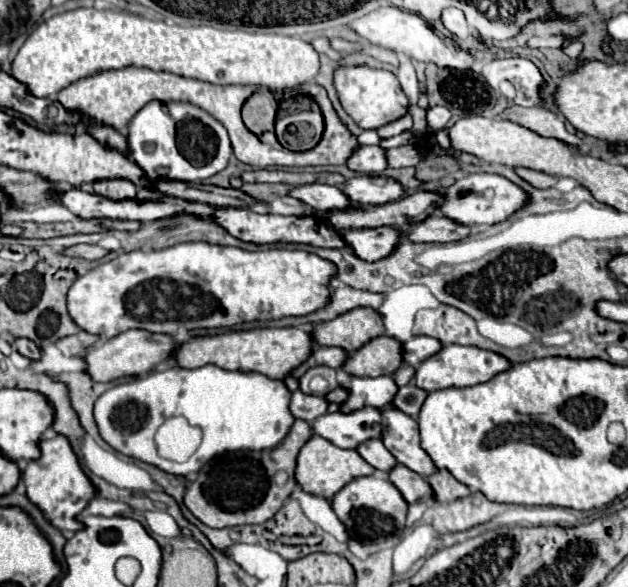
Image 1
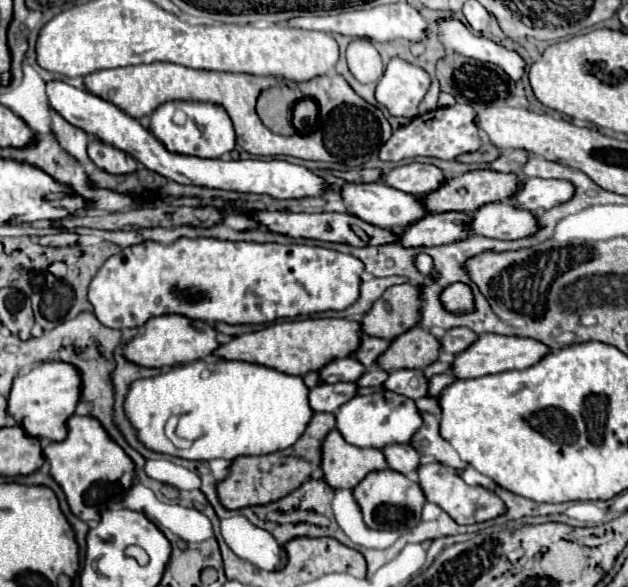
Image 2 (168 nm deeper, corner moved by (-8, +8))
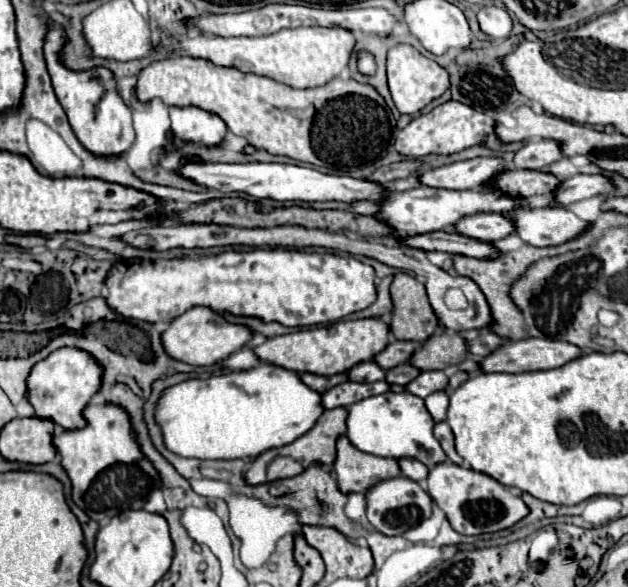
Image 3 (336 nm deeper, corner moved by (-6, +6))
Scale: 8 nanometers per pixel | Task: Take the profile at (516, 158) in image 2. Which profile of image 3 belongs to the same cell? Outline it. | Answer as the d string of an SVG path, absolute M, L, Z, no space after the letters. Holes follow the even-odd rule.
M530 140L522 150L514 156L516 168L542 170L544 166L560 160L564 154L560 150L560 142L556 140Z

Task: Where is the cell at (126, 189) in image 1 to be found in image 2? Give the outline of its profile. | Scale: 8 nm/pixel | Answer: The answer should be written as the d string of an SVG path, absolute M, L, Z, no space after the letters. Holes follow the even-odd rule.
M102 142L90 144L88 146L88 156L96 164L96 168L100 168L108 174L114 174L114 176L132 174L132 172L138 170L138 162L130 154L114 148L114 146L102 144Z

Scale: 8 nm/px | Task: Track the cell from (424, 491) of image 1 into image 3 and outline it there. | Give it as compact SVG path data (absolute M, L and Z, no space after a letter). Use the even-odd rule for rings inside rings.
M450 460L438 464L434 470L430 470L428 494L438 504L438 508L444 510L452 528L466 536L490 534L490 532L512 528L516 522L520 522L524 516L530 514L530 508L524 504L524 500L520 496L512 494L498 480L490 478L488 474L476 472L472 468L452 464Z

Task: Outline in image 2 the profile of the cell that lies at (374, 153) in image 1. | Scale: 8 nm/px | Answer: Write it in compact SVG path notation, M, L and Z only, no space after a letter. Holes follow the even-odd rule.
M454 104L450 108L436 108L428 114L416 116L410 124L394 130L390 140L380 148L378 158L380 160L390 160L390 162L400 162L406 158L416 158L416 156L434 156L442 160L454 160L460 154L466 152L476 152L480 148L480 130L474 126L476 112L470 106Z

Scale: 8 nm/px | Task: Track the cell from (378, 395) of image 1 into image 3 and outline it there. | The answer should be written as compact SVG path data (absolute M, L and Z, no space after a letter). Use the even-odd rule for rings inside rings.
M422 372L414 382L410 382L408 386L408 392L420 396L420 398L426 398L434 392L440 392L440 390L446 390L448 388L448 376L444 372Z

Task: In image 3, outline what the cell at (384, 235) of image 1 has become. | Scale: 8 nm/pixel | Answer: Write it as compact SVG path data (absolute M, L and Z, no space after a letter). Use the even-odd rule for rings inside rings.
M480 212L476 216L466 216L458 224L458 232L464 236L472 236L476 240L502 240L514 234L516 226L510 216Z

